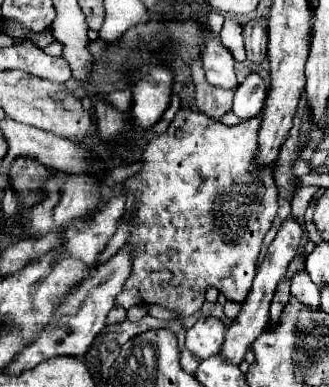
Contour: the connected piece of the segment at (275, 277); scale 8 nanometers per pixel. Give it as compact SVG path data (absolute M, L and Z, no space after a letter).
M288 217L276 239L272 241L272 245L268 247L268 253L264 257L264 261L260 263L258 267L258 273L254 277L254 285L252 285L252 291L246 299L246 303L242 305L238 317L230 323L228 331L226 331L226 339L224 339L224 345L222 345L222 357L226 361L230 361L232 365L240 365L244 361L244 355L246 351L252 347L252 343L256 341L256 337L266 329L268 321L270 321L270 301L272 301L272 295L276 291L276 285L282 281L282 277L286 275L286 269L290 265L290 261L294 259L296 251L298 251L298 245L300 245L300 237L302 237L302 229L298 225L298 221L294 217Z

